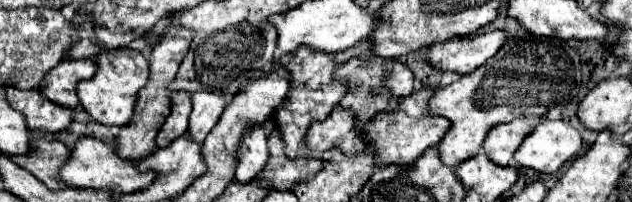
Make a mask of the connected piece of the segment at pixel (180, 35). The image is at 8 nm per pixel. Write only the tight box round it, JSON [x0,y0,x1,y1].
[116,27,190,163]

